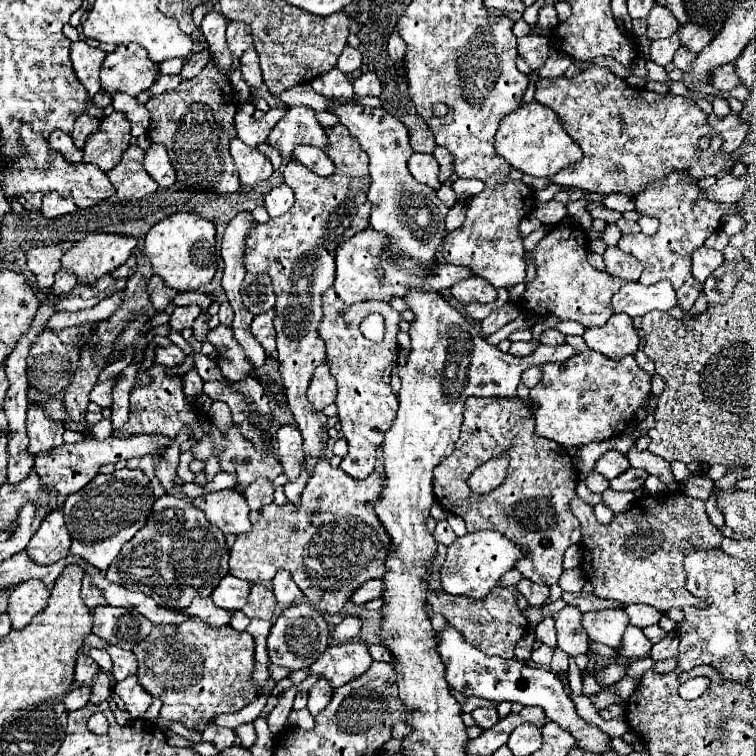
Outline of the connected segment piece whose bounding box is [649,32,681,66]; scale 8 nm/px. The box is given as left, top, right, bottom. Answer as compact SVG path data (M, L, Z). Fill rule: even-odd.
M675 32L671 38L651 42L649 54L651 54L653 62L657 62L659 66L667 66L667 64L673 60L673 54L675 54L675 50L677 50L679 46L681 46L681 40L679 40L679 34Z

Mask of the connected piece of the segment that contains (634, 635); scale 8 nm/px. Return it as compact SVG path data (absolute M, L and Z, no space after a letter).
M629 624L623 636L623 644L621 644L621 656L635 660L635 658L643 658L649 654L651 650L651 642L645 638L645 634L641 632L641 628Z

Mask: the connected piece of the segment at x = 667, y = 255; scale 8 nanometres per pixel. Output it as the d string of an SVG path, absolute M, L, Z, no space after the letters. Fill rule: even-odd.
M671 172L667 178L649 182L647 186L643 186L639 194L635 194L635 210L639 214L649 214L657 218L659 230L653 236L647 236L647 234L621 236L617 246L623 252L633 254L643 264L643 272L639 278L641 284L669 280L675 286L679 306L689 312L695 304L695 298L703 290L703 284L701 282L697 284L691 274L693 250L703 246L703 242L713 232L719 230L721 216L737 214L739 209L735 204L721 204L721 202L705 198L705 190L699 188L687 172Z

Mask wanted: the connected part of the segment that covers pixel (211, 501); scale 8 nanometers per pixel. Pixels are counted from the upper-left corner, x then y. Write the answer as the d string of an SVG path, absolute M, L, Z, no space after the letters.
M221 490L211 492L205 496L199 496L193 500L193 504L205 512L207 520L221 528L223 534L245 534L251 530L249 522L249 504L243 496L243 492L233 490Z

